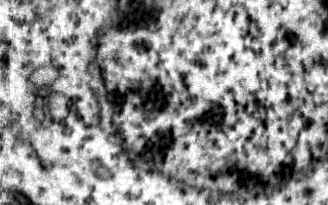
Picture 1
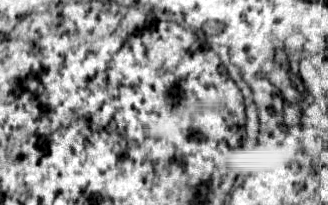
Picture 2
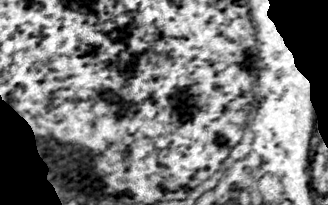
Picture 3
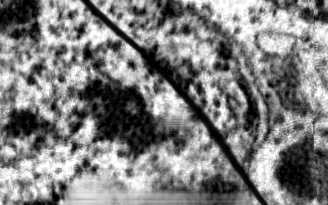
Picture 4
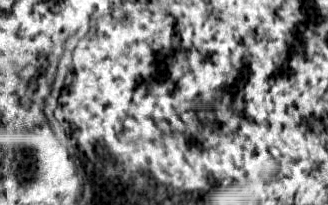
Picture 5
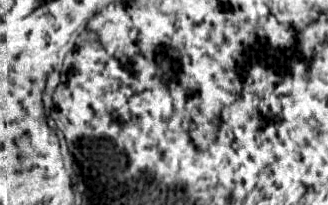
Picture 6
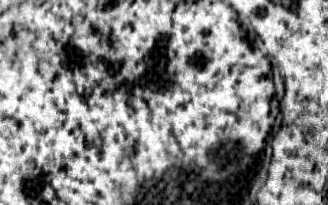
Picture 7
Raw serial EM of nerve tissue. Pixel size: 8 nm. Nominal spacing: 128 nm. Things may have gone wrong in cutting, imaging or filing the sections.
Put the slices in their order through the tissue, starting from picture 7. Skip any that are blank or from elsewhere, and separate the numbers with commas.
7, 6, 5, 4, 3, 2, 1

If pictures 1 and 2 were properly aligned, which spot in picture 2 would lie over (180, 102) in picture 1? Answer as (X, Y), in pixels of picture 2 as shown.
(148, 104)

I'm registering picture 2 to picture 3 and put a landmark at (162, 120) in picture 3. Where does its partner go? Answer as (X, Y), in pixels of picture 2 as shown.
(180, 111)

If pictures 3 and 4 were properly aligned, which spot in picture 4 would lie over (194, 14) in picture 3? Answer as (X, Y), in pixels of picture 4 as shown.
(100, 35)

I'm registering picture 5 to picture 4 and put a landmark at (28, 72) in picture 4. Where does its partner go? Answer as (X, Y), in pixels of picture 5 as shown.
(306, 79)

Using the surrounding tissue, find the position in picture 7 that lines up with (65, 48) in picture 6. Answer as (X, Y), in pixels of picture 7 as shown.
(262, 48)

